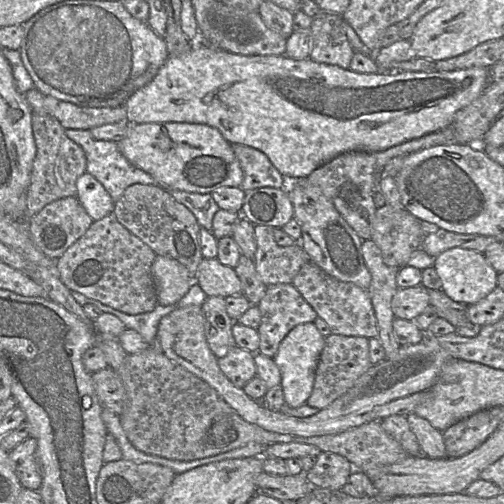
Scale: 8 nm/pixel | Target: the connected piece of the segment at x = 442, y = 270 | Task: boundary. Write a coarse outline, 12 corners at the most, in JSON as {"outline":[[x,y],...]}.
{"outline":[[448,249],[433,268],[441,290],[472,305],[497,287],[483,253]]}

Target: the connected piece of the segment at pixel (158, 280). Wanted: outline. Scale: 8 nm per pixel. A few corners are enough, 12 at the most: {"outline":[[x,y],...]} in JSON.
{"outline":[[156,255],[152,276],[158,304],[176,304],[196,275],[175,259]]}

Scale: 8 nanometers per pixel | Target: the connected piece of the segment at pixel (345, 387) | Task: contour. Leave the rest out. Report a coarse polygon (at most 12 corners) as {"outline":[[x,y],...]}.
{"outline":[[330,334],[305,404],[326,408],[371,365],[368,338]]}

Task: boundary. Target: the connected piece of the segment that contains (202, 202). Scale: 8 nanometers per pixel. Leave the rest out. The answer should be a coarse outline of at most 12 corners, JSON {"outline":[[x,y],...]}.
{"outline":[[167,191],[212,232],[220,208],[210,193]]}

